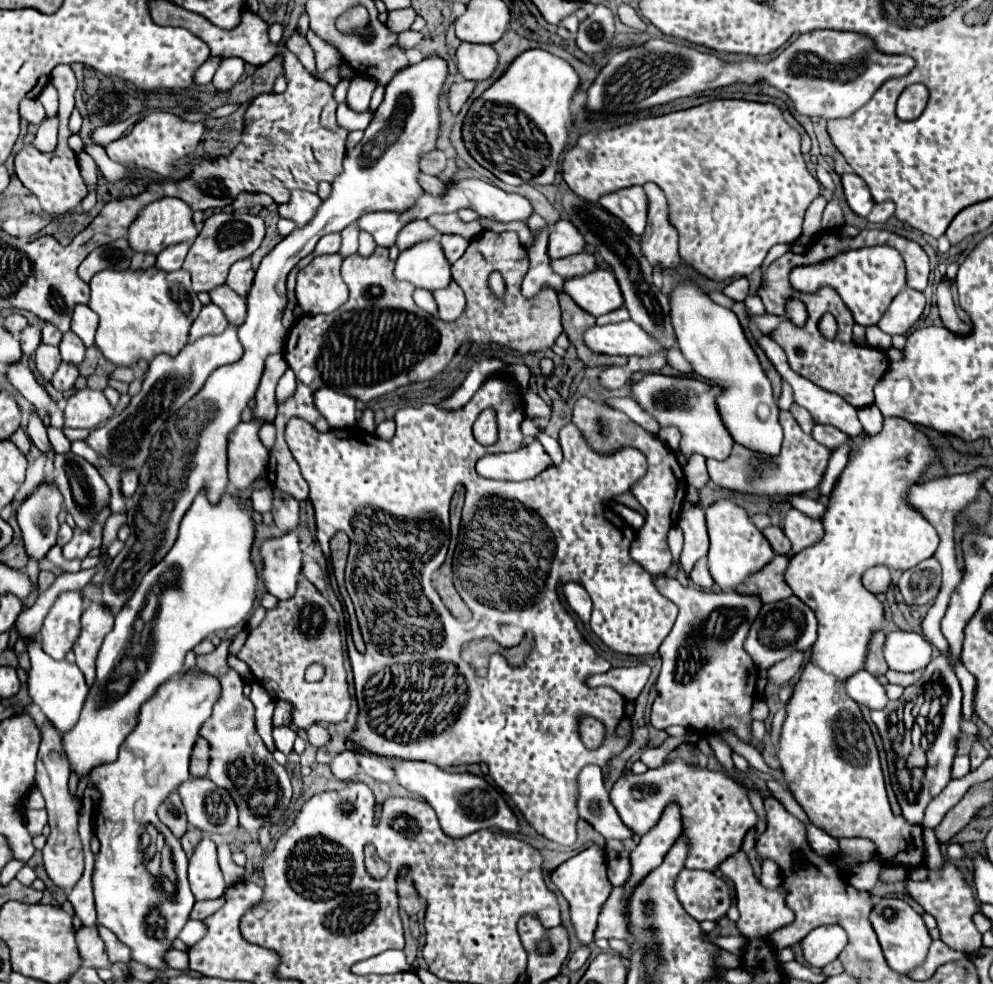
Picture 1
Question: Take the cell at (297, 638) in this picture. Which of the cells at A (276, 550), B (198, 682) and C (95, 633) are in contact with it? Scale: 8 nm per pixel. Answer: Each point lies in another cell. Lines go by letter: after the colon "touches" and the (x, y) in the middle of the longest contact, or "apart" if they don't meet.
A: touches (295, 590)
B: apart
C: apart

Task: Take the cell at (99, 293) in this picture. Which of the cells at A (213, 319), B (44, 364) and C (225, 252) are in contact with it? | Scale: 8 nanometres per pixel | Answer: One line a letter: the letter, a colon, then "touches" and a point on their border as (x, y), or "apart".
A: touches (192, 322)
B: apart
C: touches (190, 279)

